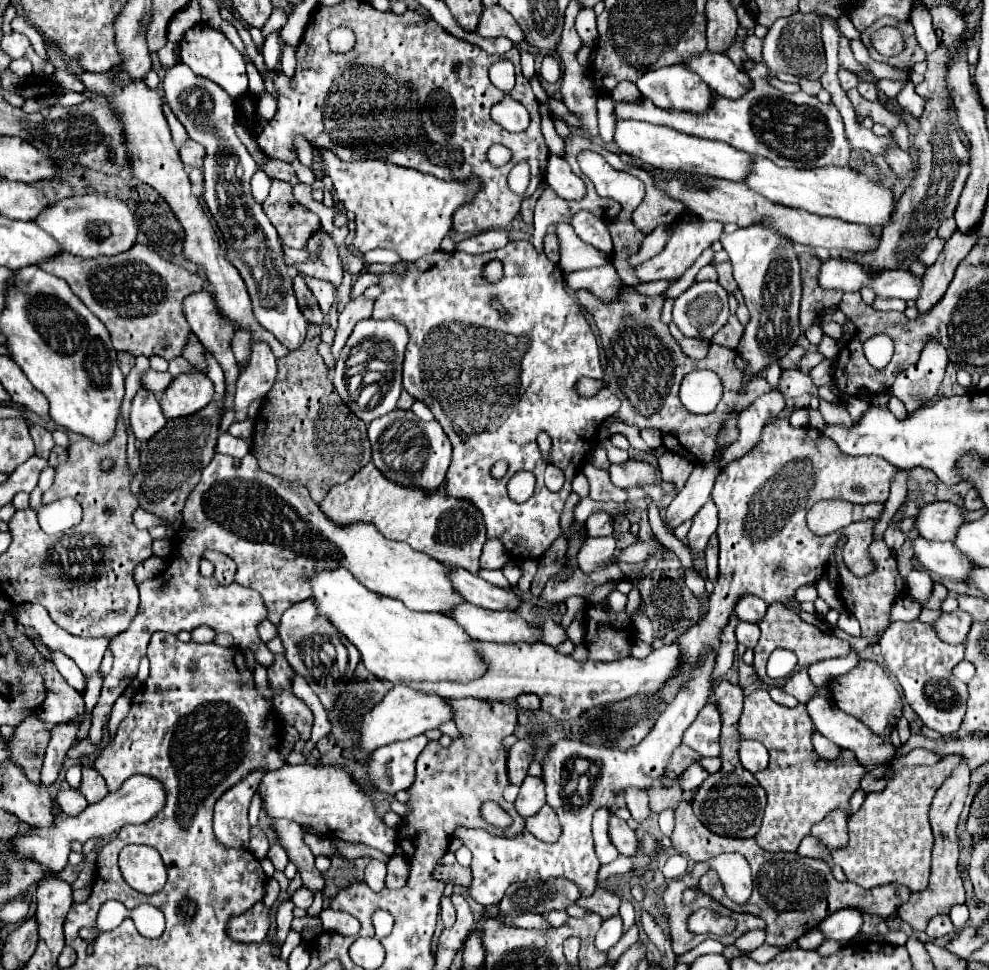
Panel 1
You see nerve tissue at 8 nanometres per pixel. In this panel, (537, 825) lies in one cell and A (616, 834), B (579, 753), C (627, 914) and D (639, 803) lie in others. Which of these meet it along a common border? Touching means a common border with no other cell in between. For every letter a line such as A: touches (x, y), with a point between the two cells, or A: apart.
A: apart
B: touches (556, 840)
C: apart
D: apart

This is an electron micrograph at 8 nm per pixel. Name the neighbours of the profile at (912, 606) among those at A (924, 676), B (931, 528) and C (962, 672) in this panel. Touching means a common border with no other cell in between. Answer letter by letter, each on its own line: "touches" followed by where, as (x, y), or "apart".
A: touches (903, 620)
B: apart
C: apart

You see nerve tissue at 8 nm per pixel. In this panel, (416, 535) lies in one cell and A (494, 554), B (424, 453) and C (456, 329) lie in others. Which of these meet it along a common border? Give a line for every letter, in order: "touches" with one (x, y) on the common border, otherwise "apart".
A: touches (481, 553)
B: touches (401, 485)
C: touches (473, 506)

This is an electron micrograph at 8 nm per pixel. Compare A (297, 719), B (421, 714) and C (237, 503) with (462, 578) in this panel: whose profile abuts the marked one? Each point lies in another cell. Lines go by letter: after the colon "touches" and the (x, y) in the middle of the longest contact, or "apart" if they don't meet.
A: apart
B: apart
C: touches (454, 586)

